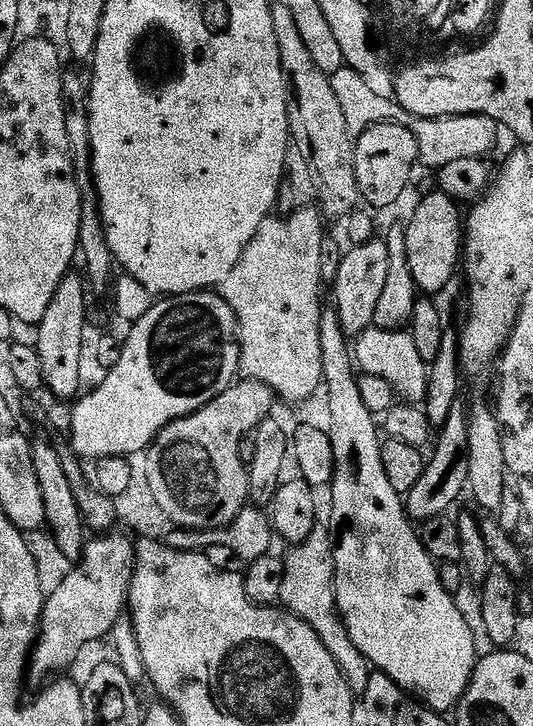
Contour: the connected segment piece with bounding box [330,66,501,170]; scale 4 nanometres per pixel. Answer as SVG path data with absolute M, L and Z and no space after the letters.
M345 66L342 70L338 70L338 74L330 77L334 86L334 94L338 94L338 98L344 102L344 113L346 114L346 126L352 131L353 137L359 138L368 128L374 127L376 124L401 124L406 126L414 134L414 138L418 142L418 150L420 151L419 163L429 170L439 170L444 168L450 162L458 162L461 158L484 158L489 154L488 151L496 144L501 129L498 127L496 120L489 116L443 116L442 118L422 118L410 114L398 101L392 98L382 98L382 94L374 94L372 85L365 82L364 77L356 73L355 68Z

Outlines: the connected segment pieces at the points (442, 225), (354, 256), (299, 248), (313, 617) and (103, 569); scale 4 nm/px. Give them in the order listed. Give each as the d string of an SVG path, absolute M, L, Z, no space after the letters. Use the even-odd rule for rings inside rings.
M433 190L432 193L429 194L429 196L424 196L420 200L420 205L417 206L416 209L412 212L412 221L407 221L406 224L406 232L405 232L405 240L406 240L406 256L409 258L409 266L410 266L410 272L413 274L413 282L416 284L417 289L421 293L424 294L432 294L428 292L440 292L443 290L444 287L447 286L448 283L452 280L452 275L455 274L455 272L458 272L458 269L461 267L462 264L462 245L464 242L464 229L462 227L462 212L460 216L460 208L461 205L457 203L457 201L451 200L451 198L448 197L447 194L444 192L441 192L439 190Z
M375 238L365 244L349 247L340 257L338 278L331 285L330 292L336 299L334 310L340 316L340 324L345 334L357 338L368 328L373 327L378 302L386 287L386 274L389 273L390 252L384 238ZM349 250L349 252L348 252Z
M315 207L297 209L292 216L267 216L258 226L258 234L246 246L238 266L219 285L219 295L232 307L238 321L240 372L272 388L277 397L300 404L322 388L322 342L320 341L320 267L322 242L326 239L325 221Z
M316 524L308 539L293 545L284 556L281 605L293 616L306 621L322 639L322 644L343 670L351 690L362 696L372 673L371 665L354 645L349 631L337 610L335 568L333 566L332 534L329 527Z
M100 534L97 540L89 539L87 543L85 543L84 551L75 565L76 568L73 570L72 573L69 574L68 577L65 578L64 581L61 582L60 585L57 586L56 589L49 591L47 593L45 602L44 602L44 613L42 614L42 618L40 619L40 630L36 637L36 642L32 650L32 654L30 657L30 676L32 676L36 680L44 680L47 681L49 678L55 677L57 674L55 672L60 672L63 668L68 668L71 666L72 663L75 662L76 659L80 656L80 651L83 650L84 644L92 644L95 640L100 640L109 635L111 633L112 627L114 626L114 622L118 622L118 618L120 616L125 615L126 612L126 605L128 602L128 591L130 590L130 582L132 581L132 571L134 570L134 566L136 565L136 544L134 540L131 540L128 536L108 536L112 534Z

